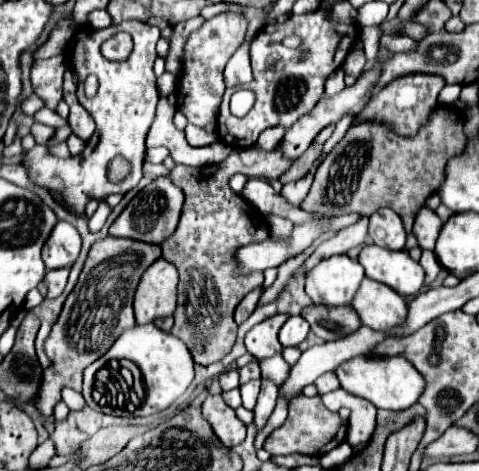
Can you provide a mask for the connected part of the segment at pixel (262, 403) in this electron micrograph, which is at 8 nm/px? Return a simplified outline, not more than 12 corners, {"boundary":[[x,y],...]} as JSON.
{"boundary":[[261,377],[255,407],[257,429],[267,423],[277,403],[279,387]]}

